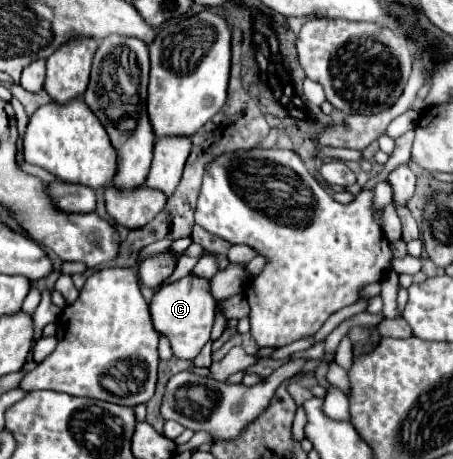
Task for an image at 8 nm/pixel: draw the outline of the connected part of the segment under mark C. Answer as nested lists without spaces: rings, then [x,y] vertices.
[[[186,274],[184,278],[158,288],[158,292],[150,302],[150,314],[152,314],[154,328],[160,334],[168,336],[174,356],[192,360],[200,354],[202,346],[210,340],[216,306],[218,306],[218,300],[210,292],[210,278]]]

